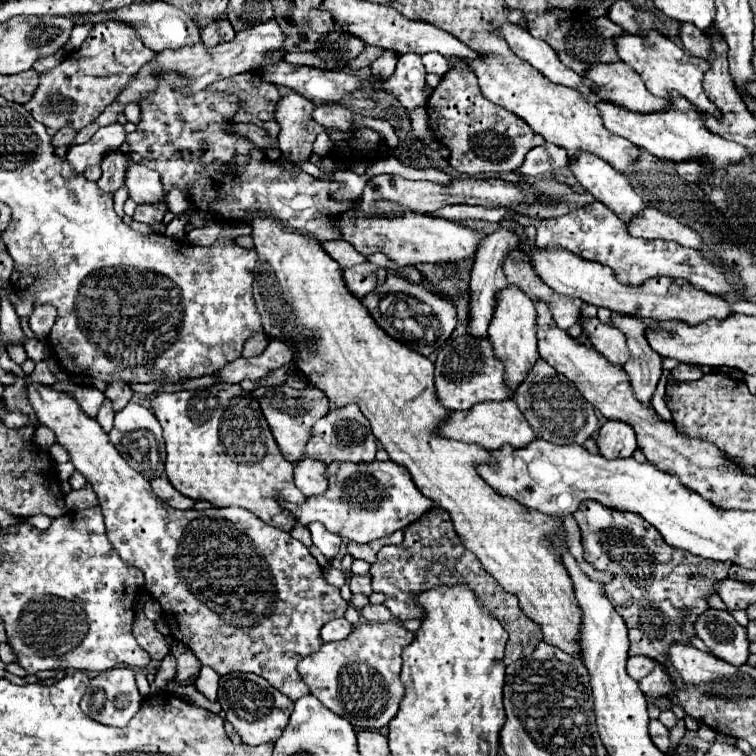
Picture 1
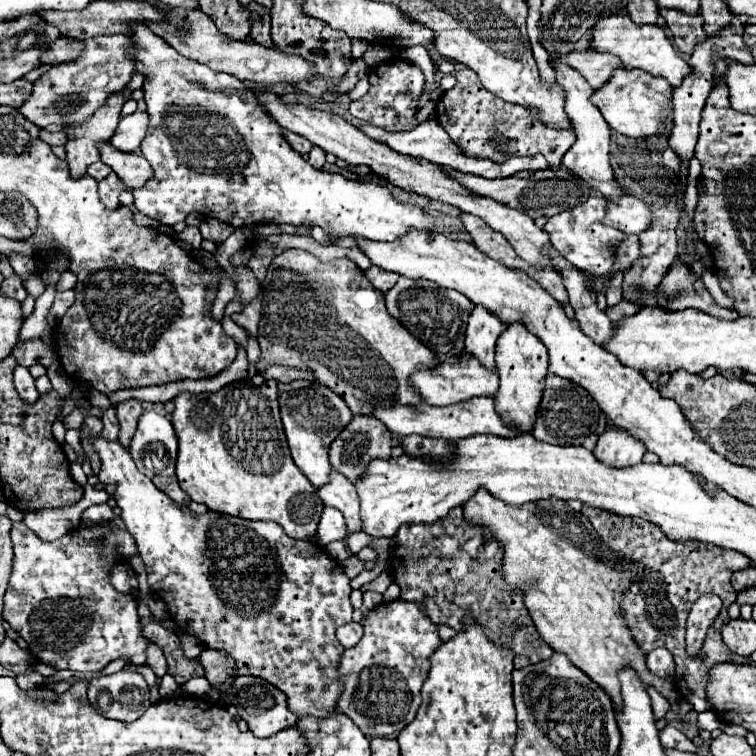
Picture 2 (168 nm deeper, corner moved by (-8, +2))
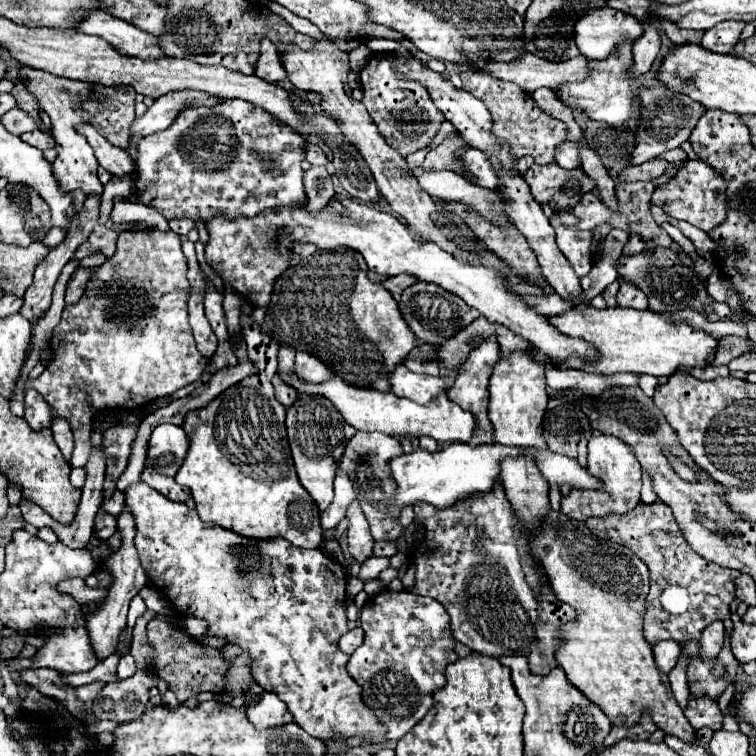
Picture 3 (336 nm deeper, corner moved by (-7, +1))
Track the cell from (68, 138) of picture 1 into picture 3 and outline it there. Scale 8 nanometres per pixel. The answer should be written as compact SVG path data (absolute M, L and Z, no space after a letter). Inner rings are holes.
M36 129L36 131L30 131L30 133L24 133L22 139L24 139L28 145L34 145L34 147L38 147L38 149L42 149L42 151L56 145L56 141L54 141L54 137L52 137L50 133L38 131L38 129Z

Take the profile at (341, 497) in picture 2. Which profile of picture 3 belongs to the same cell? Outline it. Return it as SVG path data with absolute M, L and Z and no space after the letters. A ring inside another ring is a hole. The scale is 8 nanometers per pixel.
M352 501L348 505L346 511L346 519L348 519L348 531L346 531L346 539L348 539L348 549L350 555L362 563L372 555L372 547L374 547L374 539L370 535L368 529L368 521L360 509L358 501Z

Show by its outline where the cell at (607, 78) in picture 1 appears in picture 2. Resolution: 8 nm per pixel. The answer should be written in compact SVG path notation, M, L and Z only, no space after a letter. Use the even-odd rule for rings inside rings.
M585 50L585 52L571 52L559 58L551 60L551 66L555 64L565 64L573 70L577 70L591 88L603 86L603 82L607 82L607 78L611 78L611 70L615 70L615 66L621 66L619 58L615 58L613 54L601 54L595 50Z

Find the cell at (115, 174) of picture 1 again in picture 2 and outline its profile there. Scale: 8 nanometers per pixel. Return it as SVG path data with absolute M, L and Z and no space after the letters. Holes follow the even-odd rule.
M111 172L105 180L99 182L99 200L105 204L105 208L115 210L119 208L119 194L125 190L123 182L117 178L115 172Z

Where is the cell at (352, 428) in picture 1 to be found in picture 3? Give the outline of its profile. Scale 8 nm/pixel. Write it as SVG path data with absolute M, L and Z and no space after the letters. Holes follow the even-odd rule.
M356 431L356 435L346 445L346 451L344 451L340 465L338 465L340 471L346 471L346 475L354 483L356 497L362 505L362 511L370 523L372 537L376 541L394 541L400 535L400 523L398 523L400 511L394 507L394 499L392 499L392 495L396 491L396 483L394 483L392 473L386 465L392 457L398 457L398 455L402 455L402 447L396 437L390 437L384 433Z

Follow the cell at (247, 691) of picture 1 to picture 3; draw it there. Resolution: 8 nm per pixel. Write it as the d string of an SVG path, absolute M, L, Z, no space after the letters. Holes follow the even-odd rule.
M250 683L244 701L246 715L258 731L292 723L292 715L286 709L286 703L282 703L276 693L262 689L258 683Z

